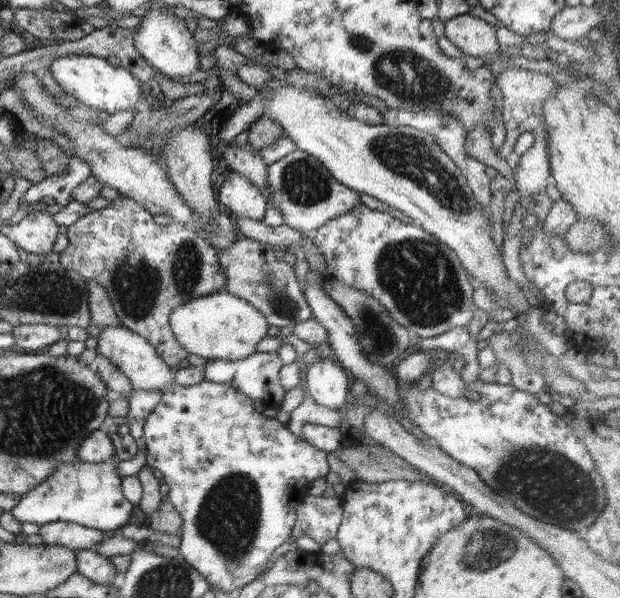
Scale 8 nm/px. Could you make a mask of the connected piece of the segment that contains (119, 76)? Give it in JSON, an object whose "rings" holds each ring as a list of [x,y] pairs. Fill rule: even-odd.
{"rings":[[[74,54],[51,62],[50,72],[65,92],[78,102],[106,111],[109,115],[122,111],[138,112],[138,100],[142,96],[138,80],[124,68],[114,68],[106,59],[98,56]]]}

